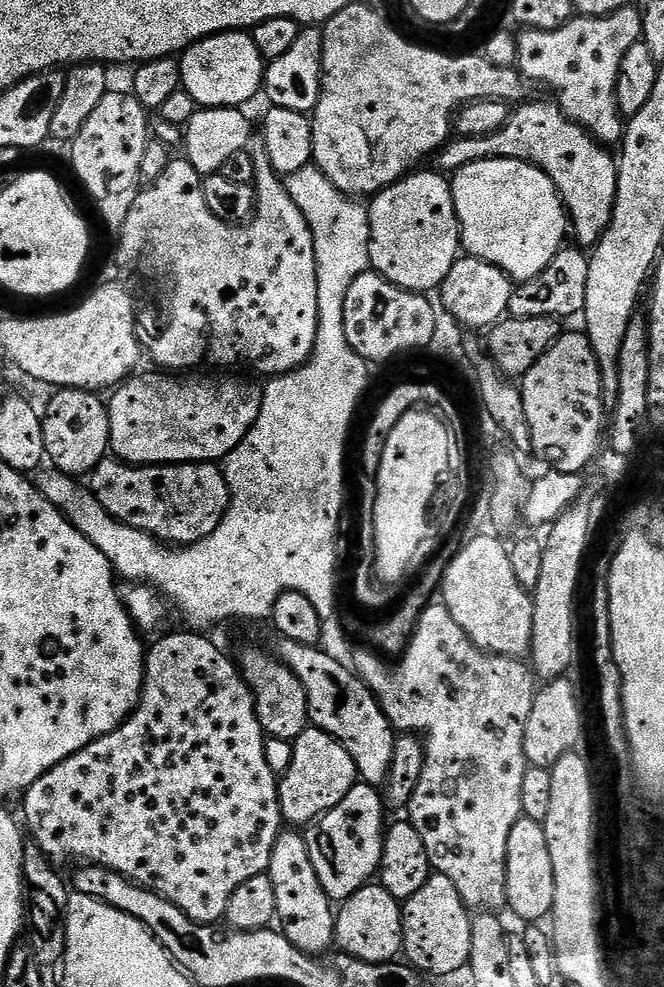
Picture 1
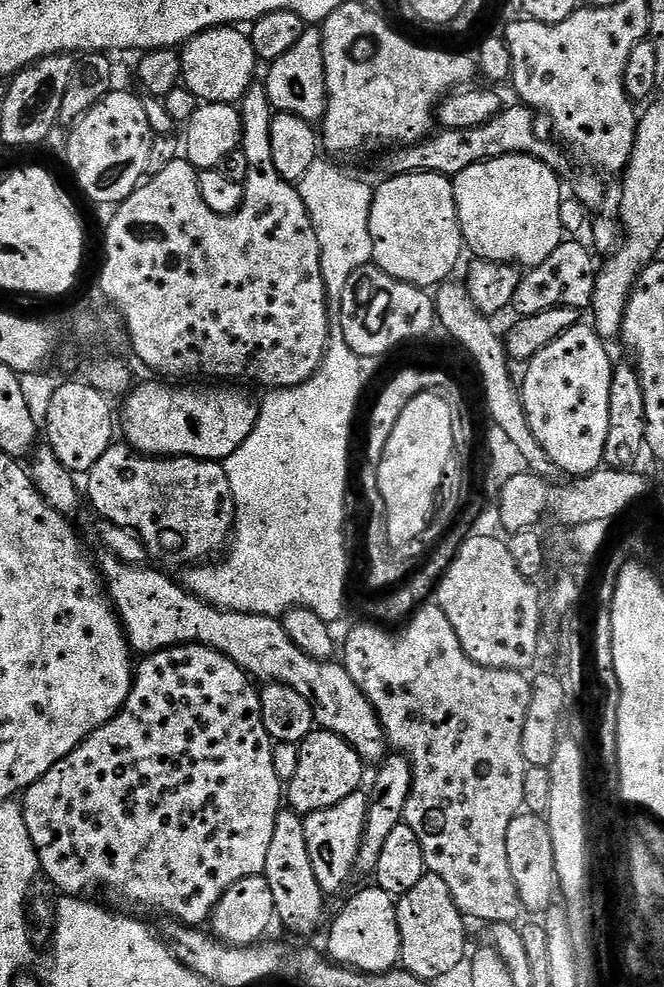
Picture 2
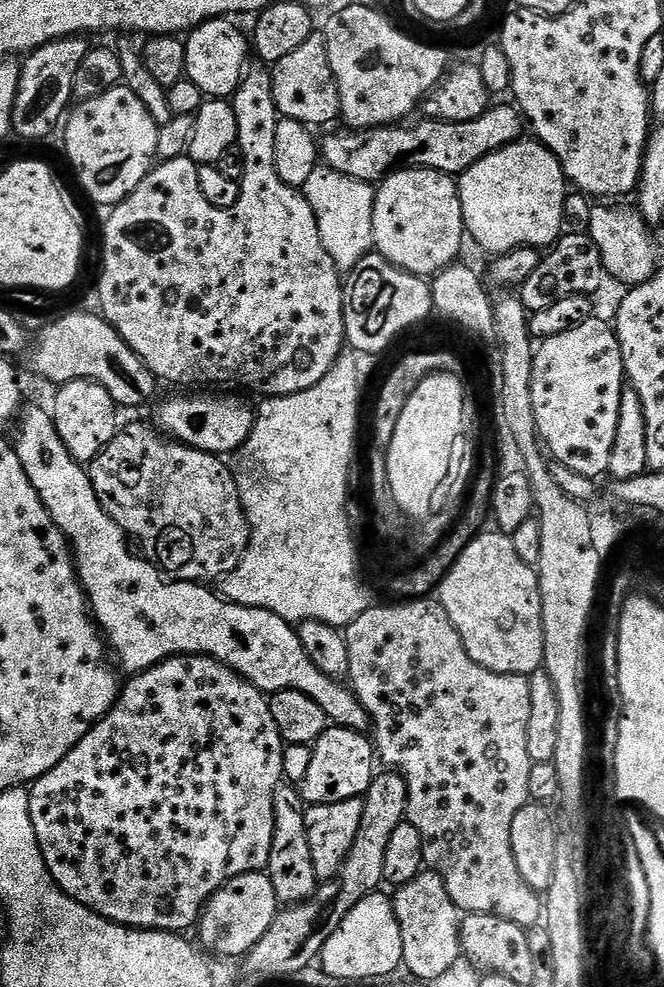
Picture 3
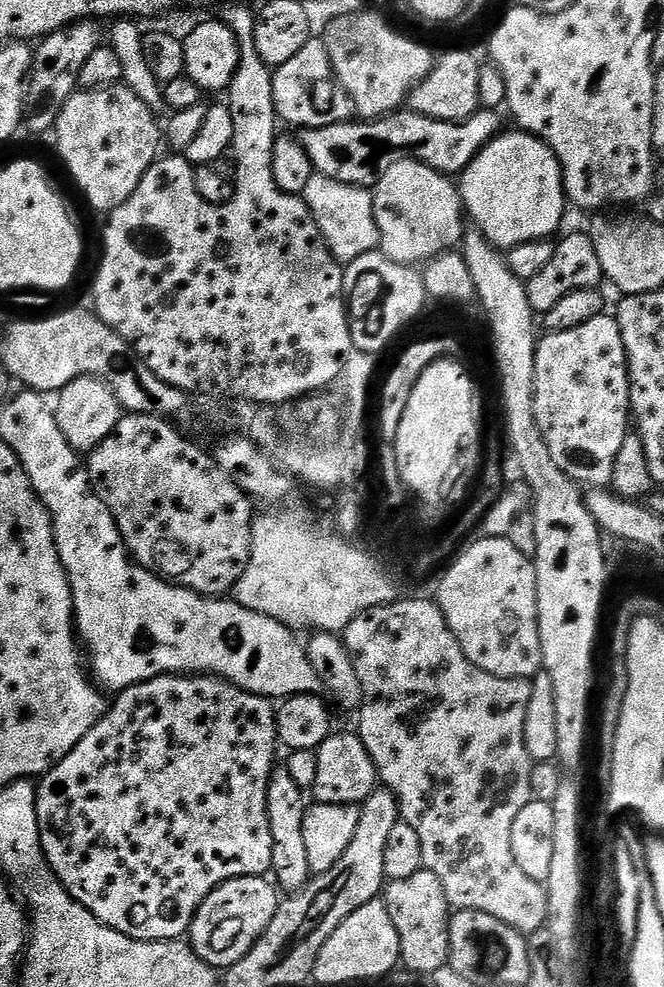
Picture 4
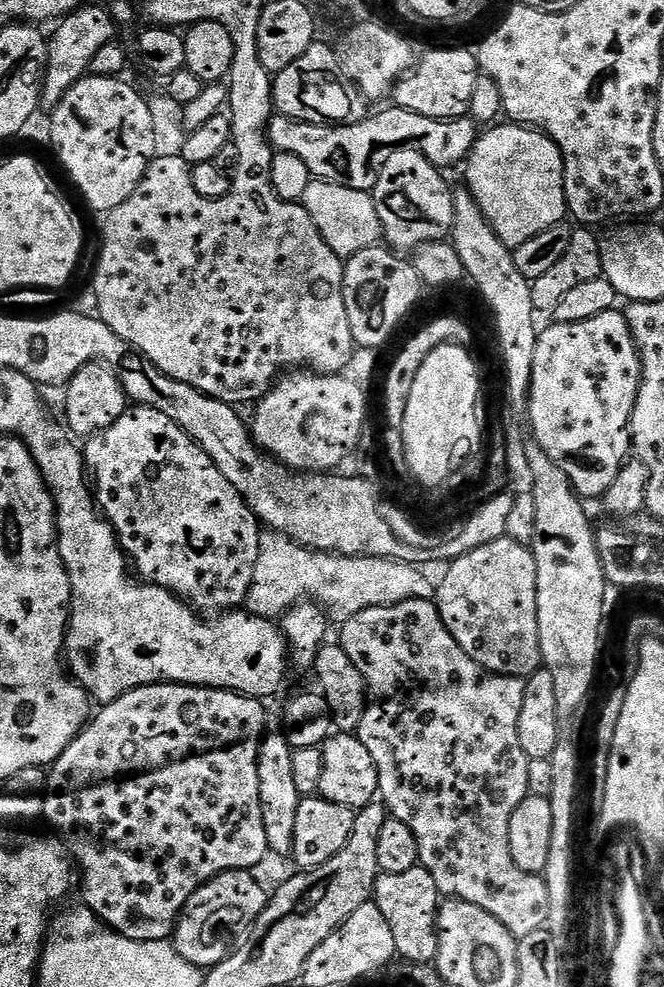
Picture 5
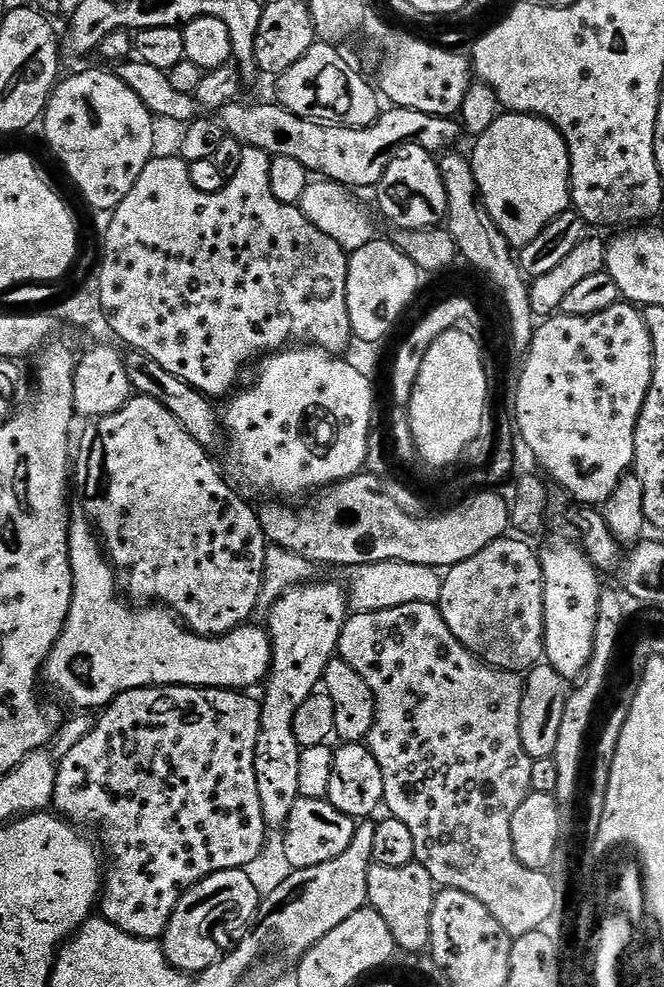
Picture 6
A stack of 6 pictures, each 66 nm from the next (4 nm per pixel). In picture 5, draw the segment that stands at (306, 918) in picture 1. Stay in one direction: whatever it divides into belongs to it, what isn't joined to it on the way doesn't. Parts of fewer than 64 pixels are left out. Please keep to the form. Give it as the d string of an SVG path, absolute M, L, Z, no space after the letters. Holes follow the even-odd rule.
M269 731L260 742L258 750L258 794L262 802L262 826L266 826L266 842L273 853L277 852L285 858L291 857L294 846L294 821L298 815L298 806L301 802L301 794L294 782L294 749L288 744L283 731Z

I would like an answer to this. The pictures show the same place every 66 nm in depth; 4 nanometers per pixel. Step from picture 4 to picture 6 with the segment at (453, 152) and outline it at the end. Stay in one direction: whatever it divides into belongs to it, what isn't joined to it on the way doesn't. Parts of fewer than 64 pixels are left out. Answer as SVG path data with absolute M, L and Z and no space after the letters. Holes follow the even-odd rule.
M272 102L272 104L244 103L228 104L219 110L218 119L223 124L227 135L234 137L240 144L262 150L267 156L294 158L297 162L302 162L302 166L306 166L309 173L326 180L332 180L335 184L342 184L349 190L357 190L356 188L375 189L382 174L390 166L392 157L405 144L413 144L427 152L440 154L451 149L455 145L452 143L462 136L461 125L455 119L446 116L418 114L418 110L406 110L405 108L389 107L387 110L381 111L379 118L373 124L365 128L342 128L338 124L317 124L314 120L302 118L283 108L279 102Z

